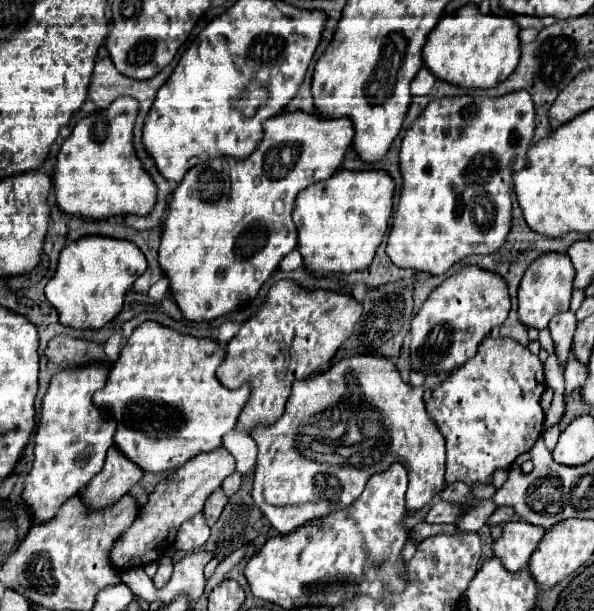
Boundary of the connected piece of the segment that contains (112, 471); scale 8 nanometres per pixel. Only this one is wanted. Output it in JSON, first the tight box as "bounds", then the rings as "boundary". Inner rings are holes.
{"bounds":[81,447,143,509],"boundary":[[[111,447],[105,459],[105,467],[97,477],[93,477],[93,481],[89,481],[81,497],[89,509],[105,509],[123,497],[141,477],[143,471],[137,469],[137,465],[133,465],[123,453]]]}

